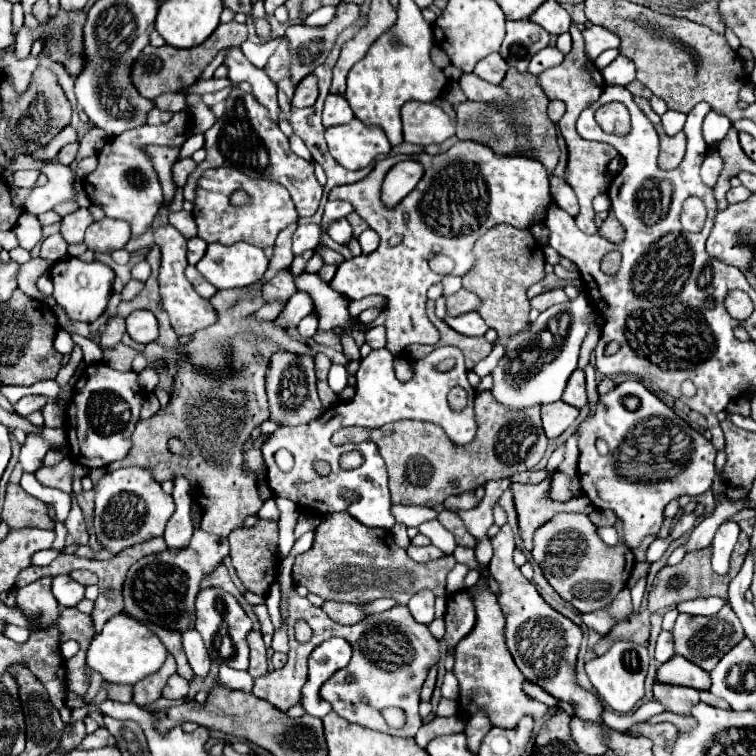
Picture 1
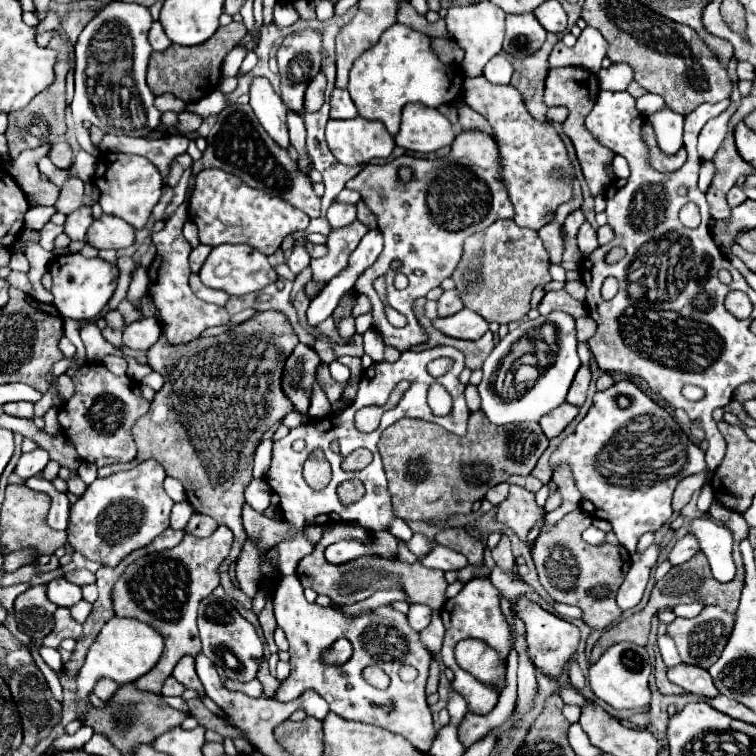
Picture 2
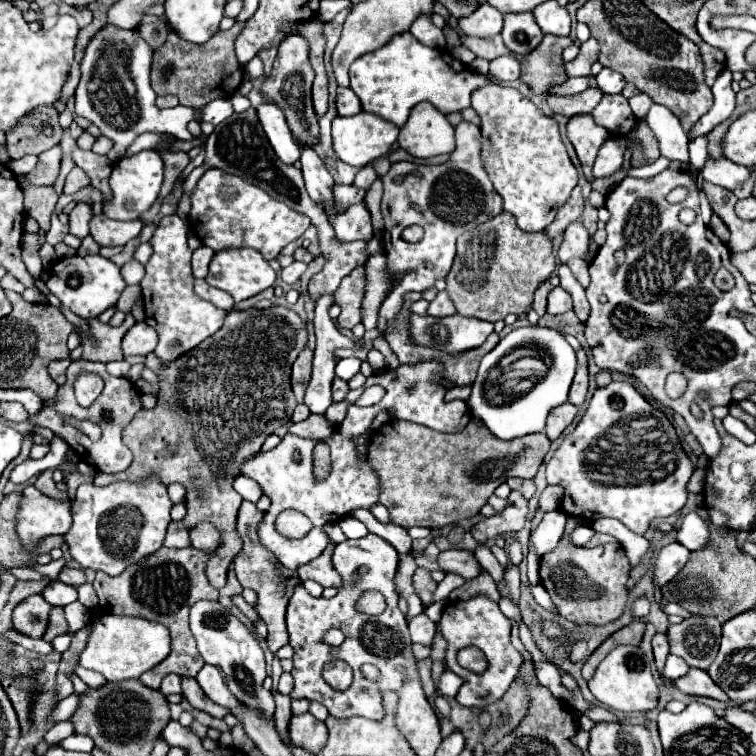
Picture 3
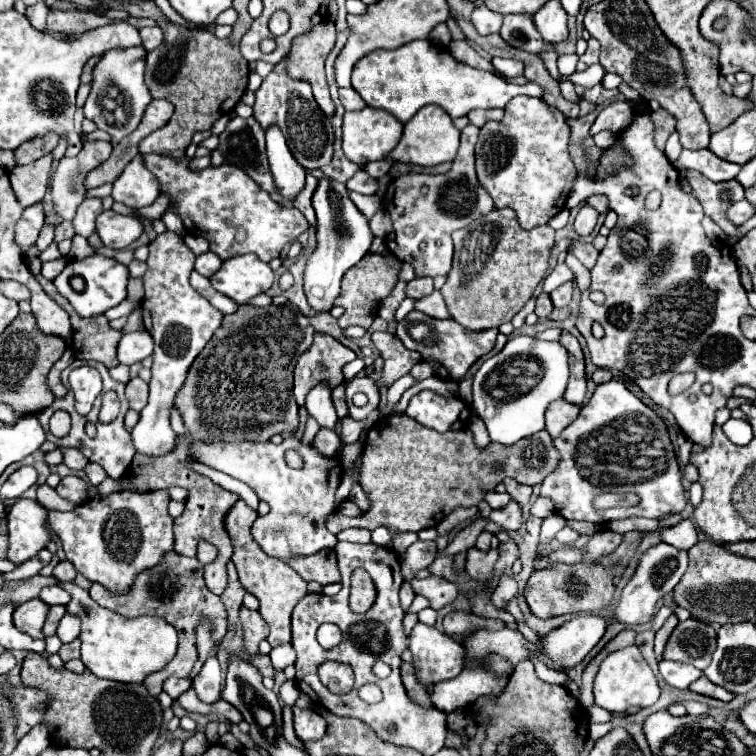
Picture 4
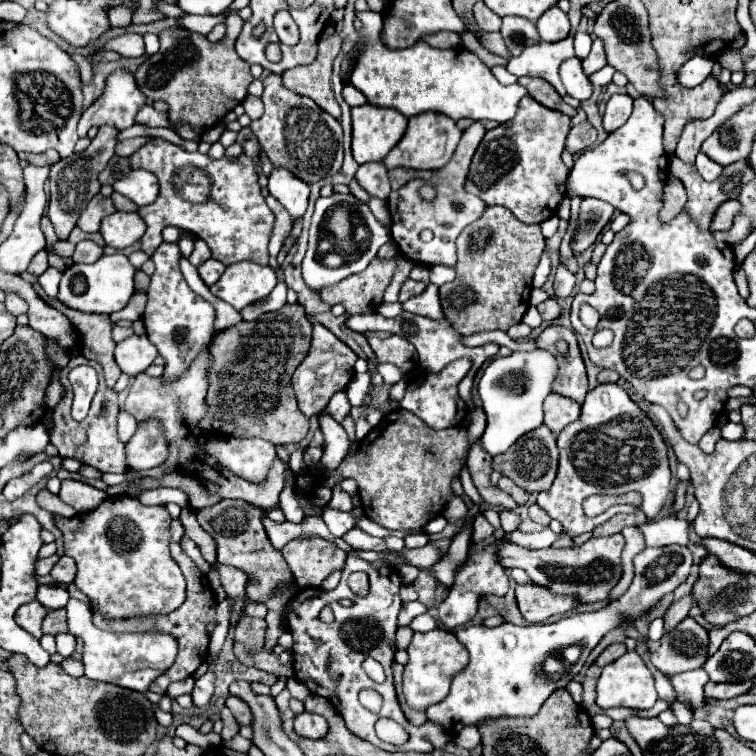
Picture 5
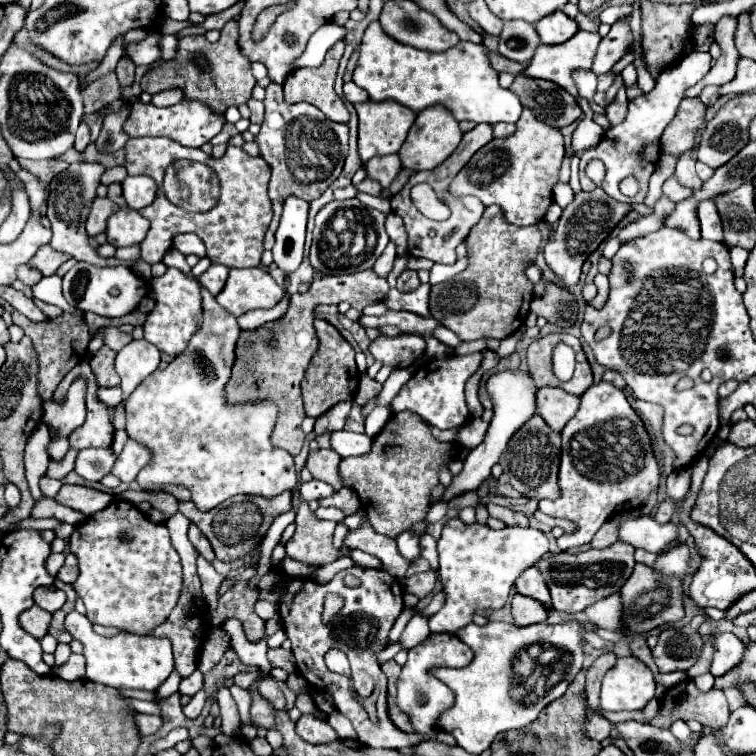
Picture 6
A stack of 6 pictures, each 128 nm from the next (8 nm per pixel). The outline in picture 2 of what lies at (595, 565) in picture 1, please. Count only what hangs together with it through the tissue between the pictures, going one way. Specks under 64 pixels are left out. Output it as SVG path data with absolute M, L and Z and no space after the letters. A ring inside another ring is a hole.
M574 510L574 512L568 512L552 528L544 526L534 544L532 560L538 570L540 584L556 602L578 606L582 610L582 622L586 626L594 630L606 630L622 614L622 610L616 604L616 592L626 576L626 570L624 570L626 560L622 556L624 554L622 546L586 544L582 540L582 532L590 524L592 524L592 516L584 514L584 510Z

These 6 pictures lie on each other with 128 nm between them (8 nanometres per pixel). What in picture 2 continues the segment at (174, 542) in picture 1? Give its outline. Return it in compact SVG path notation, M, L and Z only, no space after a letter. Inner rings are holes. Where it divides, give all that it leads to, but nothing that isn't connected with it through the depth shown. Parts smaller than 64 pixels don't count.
M178 502L178 504L174 504L172 516L170 516L170 526L172 526L174 530L184 530L192 514L194 514L194 508L192 508L188 502Z

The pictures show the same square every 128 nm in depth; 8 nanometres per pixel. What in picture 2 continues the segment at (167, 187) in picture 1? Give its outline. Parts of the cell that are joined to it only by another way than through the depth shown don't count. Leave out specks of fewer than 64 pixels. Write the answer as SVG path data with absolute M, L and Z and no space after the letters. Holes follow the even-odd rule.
M106 134L100 142L102 152L132 152L146 156L160 168L162 178L166 178L170 162L178 156L184 154L188 148L188 138L186 136L166 136L162 140L146 140L146 138L128 138L128 136L112 136Z

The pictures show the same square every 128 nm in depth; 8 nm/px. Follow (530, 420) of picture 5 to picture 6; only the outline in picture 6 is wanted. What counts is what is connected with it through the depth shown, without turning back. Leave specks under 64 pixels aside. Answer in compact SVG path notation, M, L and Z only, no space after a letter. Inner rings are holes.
M522 370L498 372L488 380L488 392L490 392L490 398L494 400L494 418L490 422L488 434L486 434L484 442L468 454L468 458L464 460L464 470L452 478L452 484L444 490L442 498L440 498L442 502L450 502L450 500L454 500L466 492L476 492L480 488L480 484L490 478L490 470L498 462L498 458L504 452L512 434L520 426L524 426L524 422L530 420L532 414L536 412L536 402L534 402L536 386L532 384L532 376L528 372L522 372Z

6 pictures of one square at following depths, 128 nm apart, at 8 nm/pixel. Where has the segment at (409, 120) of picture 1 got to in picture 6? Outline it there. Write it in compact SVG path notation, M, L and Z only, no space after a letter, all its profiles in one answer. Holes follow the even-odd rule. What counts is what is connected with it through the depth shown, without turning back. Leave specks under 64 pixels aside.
M430 106L424 112L418 114L414 126L410 128L410 134L406 138L406 142L402 144L398 156L404 164L404 168L408 170L434 170L436 166L440 166L460 144L462 140L462 132L458 128L456 118L452 116L452 112L446 106Z

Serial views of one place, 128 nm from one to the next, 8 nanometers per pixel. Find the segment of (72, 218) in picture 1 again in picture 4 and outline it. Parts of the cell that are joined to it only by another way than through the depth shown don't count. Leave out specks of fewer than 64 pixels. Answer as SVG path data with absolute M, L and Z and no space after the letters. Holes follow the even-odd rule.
M86 198L84 204L80 204L80 208L72 220L76 234L88 238L96 230L94 222L96 222L98 214L102 214L102 200L100 198Z

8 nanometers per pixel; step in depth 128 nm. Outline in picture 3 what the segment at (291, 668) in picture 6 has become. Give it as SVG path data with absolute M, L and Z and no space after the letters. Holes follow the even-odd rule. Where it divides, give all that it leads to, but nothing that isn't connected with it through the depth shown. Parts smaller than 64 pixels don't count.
M242 502L240 510L238 510L238 534L242 538L242 550L238 552L238 556L234 558L234 566L236 566L236 578L242 586L252 586L252 590L258 596L256 602L256 610L260 614L260 618L264 620L264 624L268 626L268 648L276 654L282 646L288 644L288 630L286 630L286 606L290 596L294 594L294 588L300 584L298 572L282 568L280 562L272 556L272 552L268 552L258 536L256 536L256 524L262 520L262 512L252 504L252 502Z

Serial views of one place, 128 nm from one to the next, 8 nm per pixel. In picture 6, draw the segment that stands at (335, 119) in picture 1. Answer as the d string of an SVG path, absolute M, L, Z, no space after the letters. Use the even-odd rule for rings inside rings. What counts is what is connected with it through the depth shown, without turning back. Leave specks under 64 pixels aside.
M354 82L344 84L344 96L346 96L346 100L352 102L352 104L356 104L356 102L366 102L366 100L368 100L368 92L366 92L364 88L356 86Z

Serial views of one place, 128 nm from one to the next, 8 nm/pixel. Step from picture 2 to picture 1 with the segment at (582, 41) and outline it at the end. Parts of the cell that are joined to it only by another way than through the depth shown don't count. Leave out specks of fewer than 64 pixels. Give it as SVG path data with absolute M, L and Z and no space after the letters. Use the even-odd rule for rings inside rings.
M590 26L582 32L584 36L584 50L586 50L586 56L594 62L604 50L608 48L618 48L620 44L620 38L616 38L616 34L608 32L606 28L602 26ZM548 46L548 48L540 50L536 56L532 56L528 70L530 70L532 74L540 74L540 72L546 70L546 68L558 66L562 60L564 60L564 54L562 54L556 46Z

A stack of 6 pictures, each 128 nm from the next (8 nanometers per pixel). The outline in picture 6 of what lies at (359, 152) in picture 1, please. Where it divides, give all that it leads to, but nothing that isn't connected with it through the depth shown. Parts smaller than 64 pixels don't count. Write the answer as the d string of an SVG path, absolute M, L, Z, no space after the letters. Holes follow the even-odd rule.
M386 100L386 102L362 102L354 106L358 112L358 150L360 150L360 158L366 164L370 158L374 156L386 156L386 154L394 154L400 150L400 146L404 144L410 126L416 120L416 112L394 102L394 100Z

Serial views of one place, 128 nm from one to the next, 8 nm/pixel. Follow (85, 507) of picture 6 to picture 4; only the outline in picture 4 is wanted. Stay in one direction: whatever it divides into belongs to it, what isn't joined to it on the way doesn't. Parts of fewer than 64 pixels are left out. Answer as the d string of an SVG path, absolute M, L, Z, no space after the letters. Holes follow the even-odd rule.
M78 476L62 478L62 482L58 484L56 492L62 498L70 500L72 504L76 504L76 506L80 506L80 504L84 504L88 500L88 484L82 478L78 478Z

